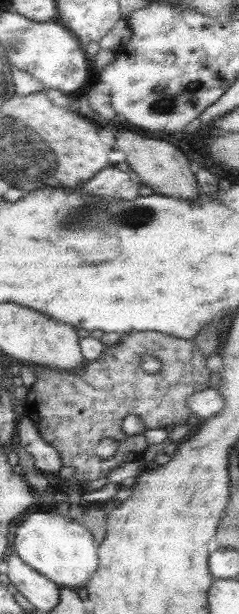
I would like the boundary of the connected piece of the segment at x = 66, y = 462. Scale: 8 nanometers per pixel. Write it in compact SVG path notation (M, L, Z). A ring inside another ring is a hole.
M220 323L206 325L192 340L175 339L155 332L122 334L118 342L104 346L95 360L74 370L28 365L36 381L27 387L26 398L18 407L32 421L40 437L59 453L63 467L74 469L74 478L85 482L104 478L110 469L123 463L141 461L147 446L143 433L124 435L120 431L120 421L128 413L140 417L146 429L168 429L190 417L187 397L208 388L209 371L205 361L211 352L216 353ZM144 355L160 361L158 372L147 374L140 368L139 361ZM106 437L114 439L118 446L112 456L100 459L93 448Z

